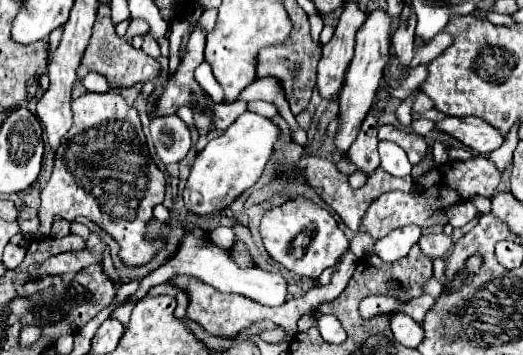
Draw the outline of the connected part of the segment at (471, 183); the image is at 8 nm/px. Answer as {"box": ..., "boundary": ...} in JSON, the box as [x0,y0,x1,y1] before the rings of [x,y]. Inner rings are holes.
{"box":[360,156,500,240],"boundary":[[[476,156],[464,162],[446,162],[440,166],[434,166],[430,172],[418,178],[414,194],[404,194],[404,192],[386,192],[378,200],[374,200],[368,208],[368,212],[362,218],[360,230],[372,234],[374,240],[384,238],[396,228],[416,224],[420,228],[430,228],[436,224],[446,224],[448,218],[444,212],[452,208],[458,202],[466,202],[474,196],[484,196],[492,198],[496,192],[496,186],[500,182],[500,172],[496,166],[486,158],[486,156]]]}

